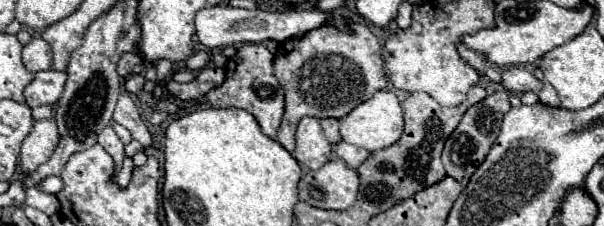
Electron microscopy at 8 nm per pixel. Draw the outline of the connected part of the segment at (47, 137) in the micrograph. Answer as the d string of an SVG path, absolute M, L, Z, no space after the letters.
M54 119L36 121L20 149L20 159L18 159L20 171L28 177L30 173L34 173L38 169L38 165L46 163L50 159L52 151L56 149L58 139L60 137L58 137Z

